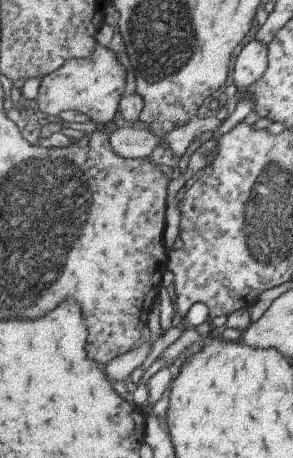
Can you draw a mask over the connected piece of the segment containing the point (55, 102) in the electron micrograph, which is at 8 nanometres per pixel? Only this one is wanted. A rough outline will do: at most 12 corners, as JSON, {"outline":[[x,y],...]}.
{"outline":[[100,43],[47,75],[38,105],[111,123],[127,71]]}

